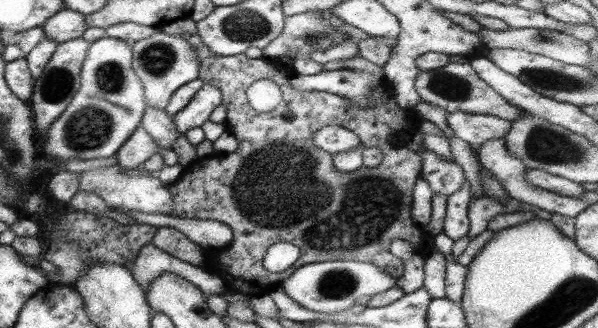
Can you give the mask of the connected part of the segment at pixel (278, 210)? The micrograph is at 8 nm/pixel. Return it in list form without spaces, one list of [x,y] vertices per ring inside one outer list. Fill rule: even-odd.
[[[188,17],[175,19],[162,25],[160,30],[165,34],[175,34],[187,40],[187,44],[197,52],[197,58],[199,58],[197,79],[221,91],[221,105],[227,111],[225,127],[237,139],[235,151],[227,155],[221,154],[203,160],[194,160],[183,167],[183,172],[175,182],[167,185],[167,192],[173,200],[173,208],[169,214],[185,219],[211,219],[231,229],[233,240],[227,247],[216,251],[207,250],[204,254],[205,265],[216,271],[230,290],[252,298],[279,286],[281,280],[275,280],[275,274],[266,271],[261,265],[267,247],[277,241],[291,242],[301,250],[301,256],[291,266],[291,270],[312,262],[355,260],[369,262],[377,266],[379,270],[398,279],[403,272],[403,261],[391,257],[389,250],[391,240],[401,239],[408,242],[423,258],[428,254],[432,247],[424,248],[422,244],[424,237],[428,235],[423,227],[411,220],[410,215],[412,190],[422,169],[421,156],[416,152],[411,152],[404,145],[398,146],[391,142],[391,138],[395,138],[395,135],[400,136],[403,131],[409,131],[420,122],[412,110],[399,108],[390,92],[385,92],[385,88],[381,86],[371,88],[372,106],[361,108],[361,106],[349,104],[345,98],[336,94],[295,89],[289,83],[293,70],[273,60],[263,57],[249,59],[243,53],[235,56],[213,55],[198,38],[196,22]],[[259,79],[273,81],[281,91],[281,102],[273,110],[262,112],[262,114],[256,114],[249,107],[246,99],[247,87]],[[330,125],[355,133],[360,144],[367,148],[371,146],[379,148],[382,160],[372,168],[362,166],[353,172],[337,171],[331,163],[332,154],[315,147],[311,141],[317,130]]]

